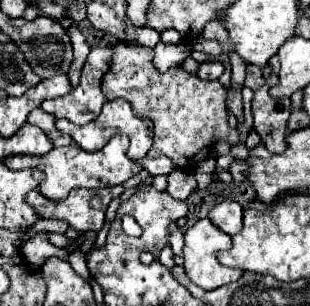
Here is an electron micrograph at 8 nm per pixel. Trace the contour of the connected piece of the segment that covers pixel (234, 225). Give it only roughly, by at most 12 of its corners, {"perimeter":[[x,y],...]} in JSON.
{"perimeter":[[225,200],[209,212],[209,220],[225,234],[241,232],[243,208]]}

